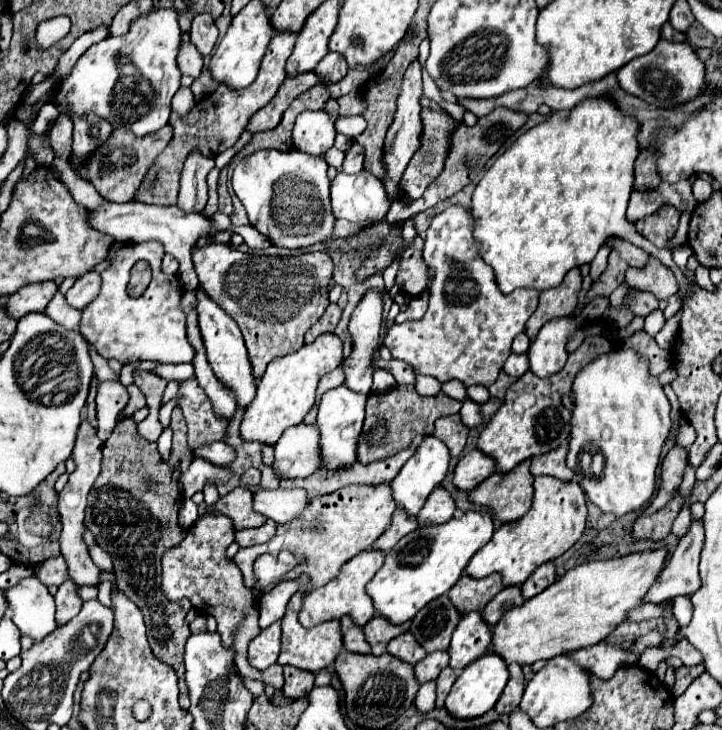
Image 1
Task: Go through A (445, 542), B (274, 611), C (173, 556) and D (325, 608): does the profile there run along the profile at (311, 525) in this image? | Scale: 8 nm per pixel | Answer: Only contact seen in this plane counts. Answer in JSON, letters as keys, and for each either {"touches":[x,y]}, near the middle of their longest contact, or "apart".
{"A":"apart","B":{"touches":[302,575]},"C":{"touches":[242,574]},"D":{"touches":[340,569]}}

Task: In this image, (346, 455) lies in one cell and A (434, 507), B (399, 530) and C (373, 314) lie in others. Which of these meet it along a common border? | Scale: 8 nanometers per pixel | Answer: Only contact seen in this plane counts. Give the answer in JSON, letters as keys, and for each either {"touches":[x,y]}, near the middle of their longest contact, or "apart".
{"A":"apart","B":"apart","C":{"touches":[353,390]}}

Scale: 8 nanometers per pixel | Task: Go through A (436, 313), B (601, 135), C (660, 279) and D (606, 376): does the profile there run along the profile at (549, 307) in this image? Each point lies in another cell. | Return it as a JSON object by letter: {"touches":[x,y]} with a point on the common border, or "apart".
{"A":{"touches":[533,312]},"B":{"touches":[562,279]},"C":"apart","D":"apart"}

